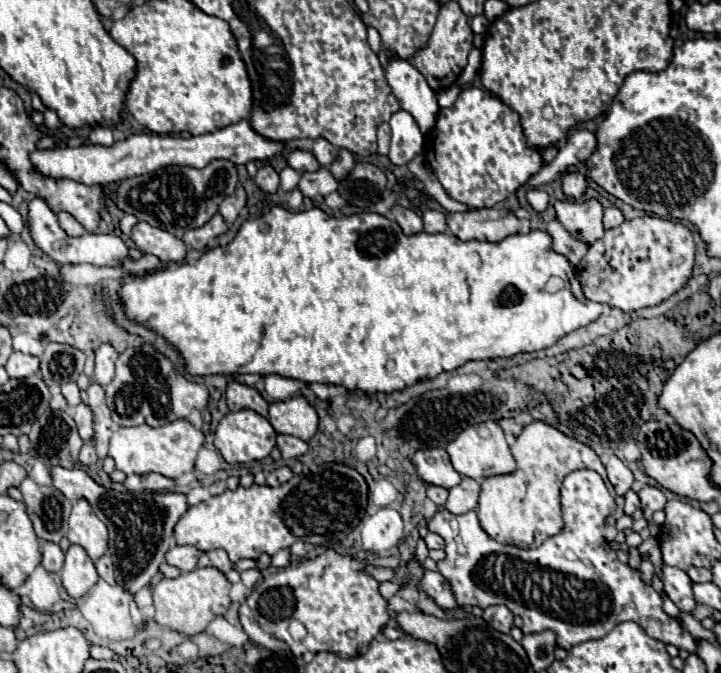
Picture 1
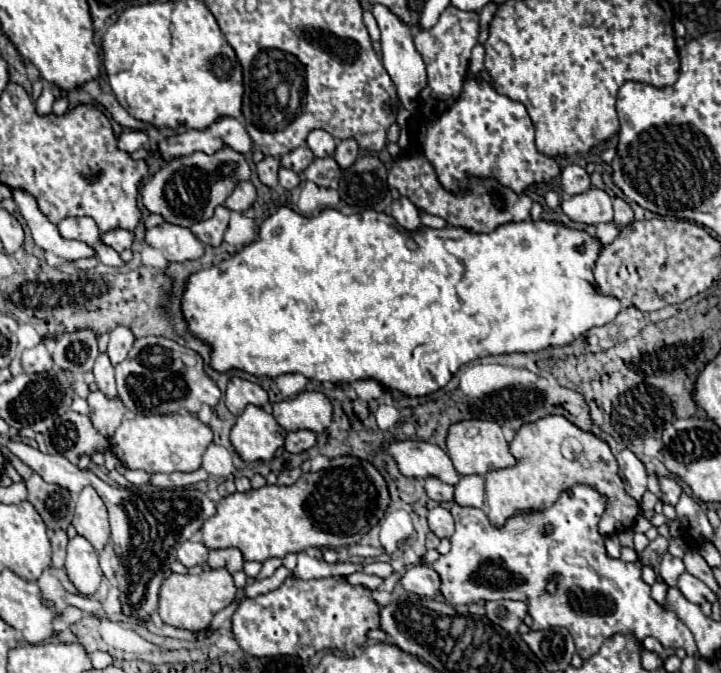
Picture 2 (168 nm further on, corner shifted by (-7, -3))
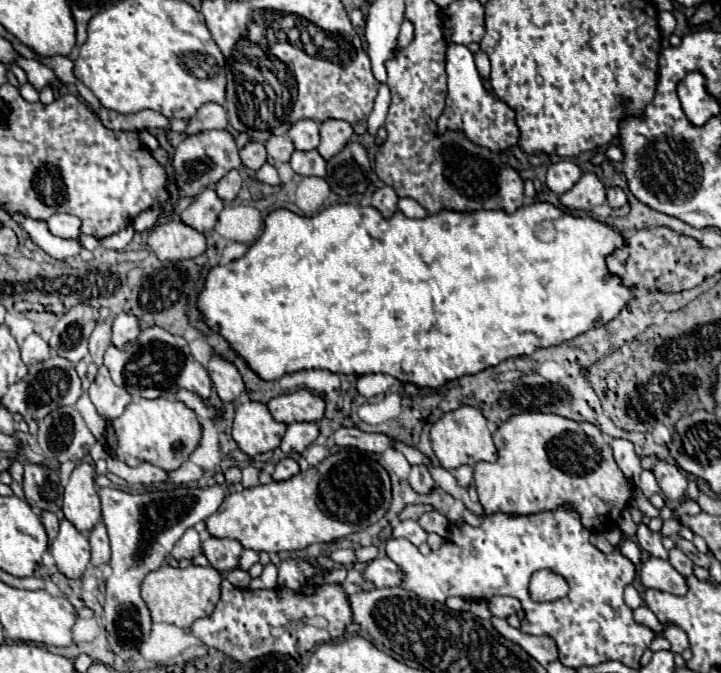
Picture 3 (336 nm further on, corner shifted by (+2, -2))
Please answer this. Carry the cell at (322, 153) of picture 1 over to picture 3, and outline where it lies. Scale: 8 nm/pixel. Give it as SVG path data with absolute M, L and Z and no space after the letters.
M301 119L289 129L289 137L293 139L293 145L299 151L317 149L319 147L319 123L313 123L311 119Z

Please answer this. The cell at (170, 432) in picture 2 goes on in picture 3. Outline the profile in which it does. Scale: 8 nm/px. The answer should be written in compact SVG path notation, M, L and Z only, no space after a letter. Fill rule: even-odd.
M135 399L131 405L125 407L121 417L107 423L105 439L111 455L115 455L119 461L127 463L129 467L137 467L139 463L149 461L155 467L173 471L179 469L195 451L201 439L201 425L197 421L197 415L181 401ZM147 451L153 453L147 455Z

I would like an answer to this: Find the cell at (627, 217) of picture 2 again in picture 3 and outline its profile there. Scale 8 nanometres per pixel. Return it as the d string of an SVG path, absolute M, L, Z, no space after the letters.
M611 187L611 189L607 189L607 203L609 203L613 209L623 207L623 205L627 203L627 197L625 197L623 189L619 189L619 187Z

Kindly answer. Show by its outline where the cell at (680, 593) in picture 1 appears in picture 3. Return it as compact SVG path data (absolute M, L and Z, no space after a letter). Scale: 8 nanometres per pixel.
M639 523L639 529L637 529L637 541L639 541L639 547L651 555L651 557L659 557L659 559L669 559L669 553L667 549L663 547L661 543L661 533L653 533L647 525Z

